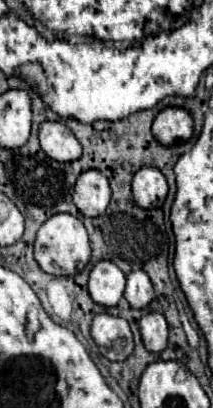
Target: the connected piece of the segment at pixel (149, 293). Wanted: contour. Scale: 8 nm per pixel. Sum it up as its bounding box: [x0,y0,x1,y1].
[125,271,153,309]

